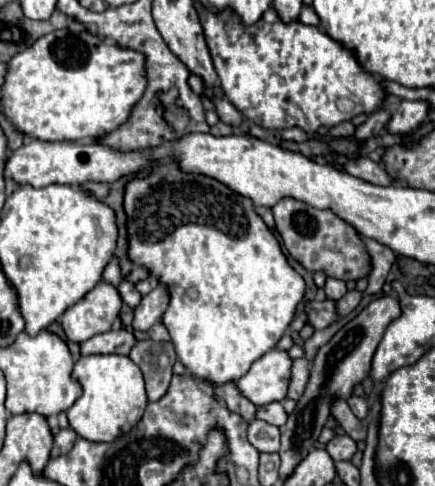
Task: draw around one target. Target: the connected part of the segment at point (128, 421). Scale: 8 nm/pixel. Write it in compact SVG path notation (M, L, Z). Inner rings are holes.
M83 356L73 368L73 380L83 388L81 398L69 408L69 426L89 442L113 442L117 436L129 432L143 416L147 406L145 380L129 356Z

